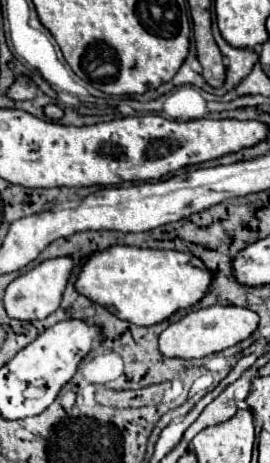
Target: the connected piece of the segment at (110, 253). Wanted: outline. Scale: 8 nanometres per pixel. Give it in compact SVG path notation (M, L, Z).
M111 246L83 258L75 290L91 302L105 306L111 314L135 326L153 326L167 320L173 312L197 304L211 284L205 264L175 250L145 250L133 246Z

